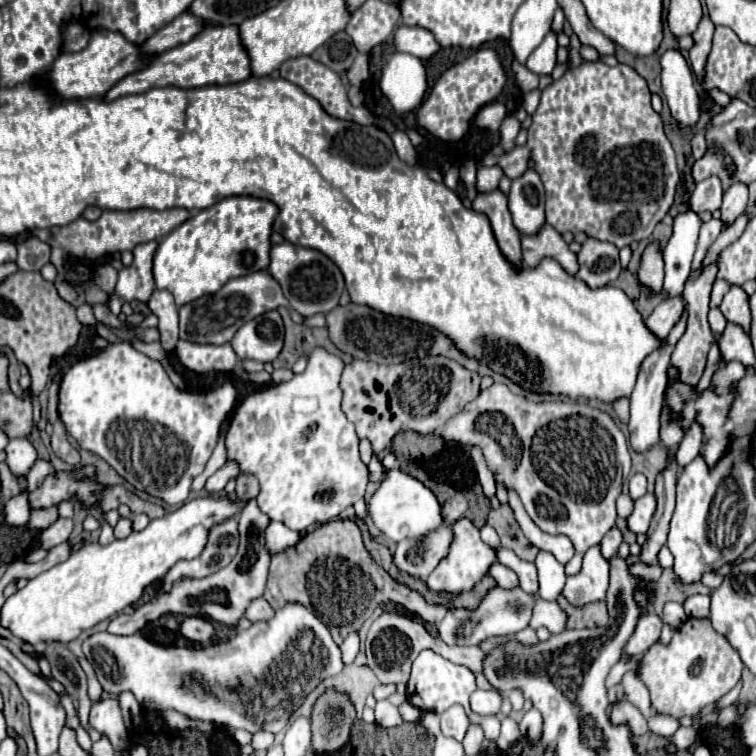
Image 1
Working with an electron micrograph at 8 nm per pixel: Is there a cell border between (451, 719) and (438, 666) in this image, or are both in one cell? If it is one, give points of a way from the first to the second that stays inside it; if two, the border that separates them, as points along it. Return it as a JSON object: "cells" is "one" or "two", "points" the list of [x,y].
{"cells":"two","points":[[440,714],[443,714],[445,711],[447,711],[447,709],[450,709],[453,705],[462,705],[465,708],[466,714],[468,715],[470,724]]}

